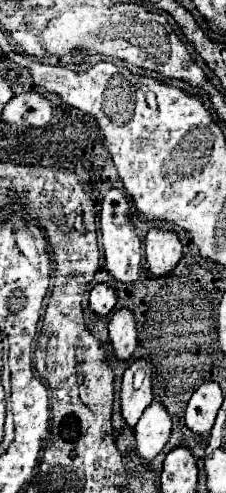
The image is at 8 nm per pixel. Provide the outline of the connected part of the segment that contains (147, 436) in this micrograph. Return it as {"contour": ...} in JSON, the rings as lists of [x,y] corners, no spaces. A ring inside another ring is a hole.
{"contour":[[[152,402],[134,428],[136,454],[142,458],[142,466],[150,466],[162,452],[170,438],[172,418],[160,402]]]}

